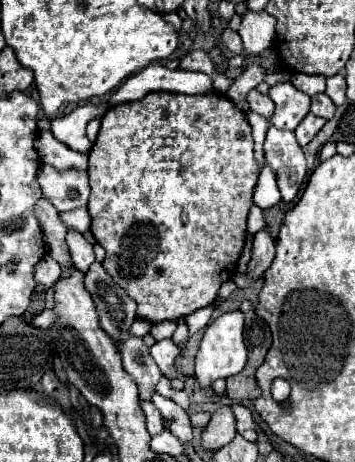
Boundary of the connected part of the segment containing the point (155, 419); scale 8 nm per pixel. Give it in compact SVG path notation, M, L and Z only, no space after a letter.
M141 401L141 409L143 409L145 419L147 419L147 431L149 431L151 435L159 435L159 433L165 429L161 413L155 409L153 403L147 403L147 401Z

